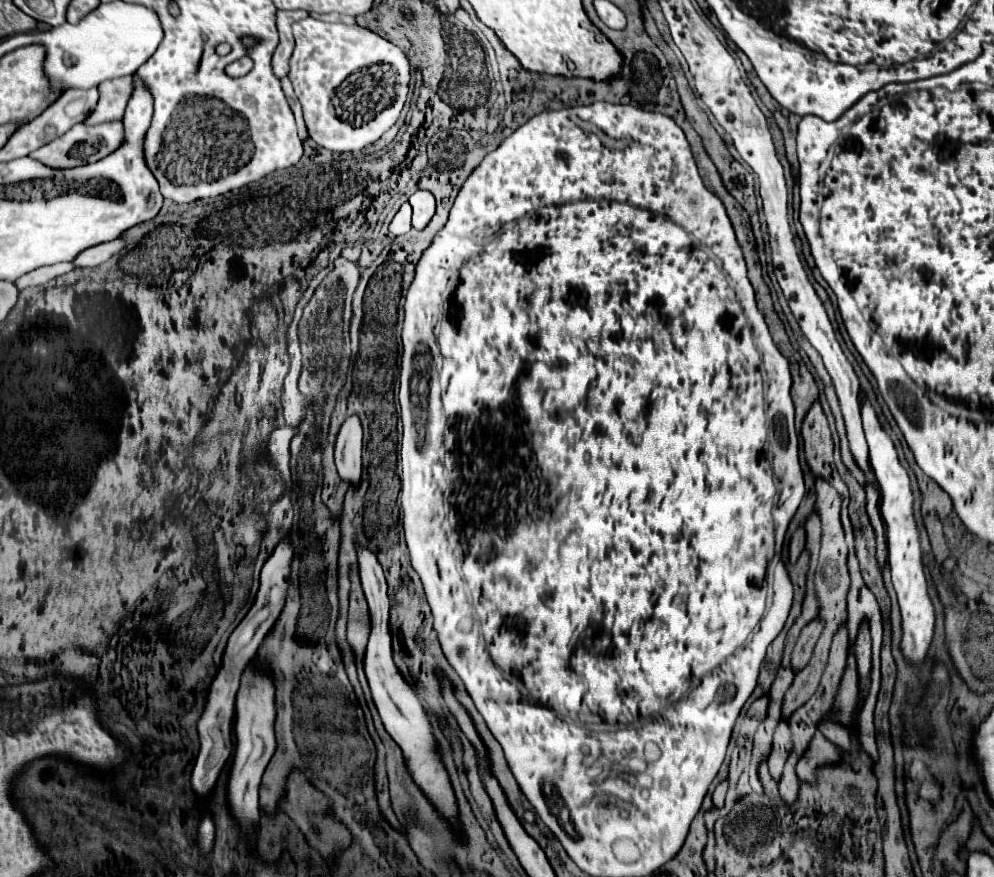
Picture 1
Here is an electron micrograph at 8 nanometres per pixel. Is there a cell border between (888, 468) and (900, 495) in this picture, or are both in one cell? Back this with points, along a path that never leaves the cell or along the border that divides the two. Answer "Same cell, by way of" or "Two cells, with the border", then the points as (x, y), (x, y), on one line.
Same cell, by way of (893, 482)

